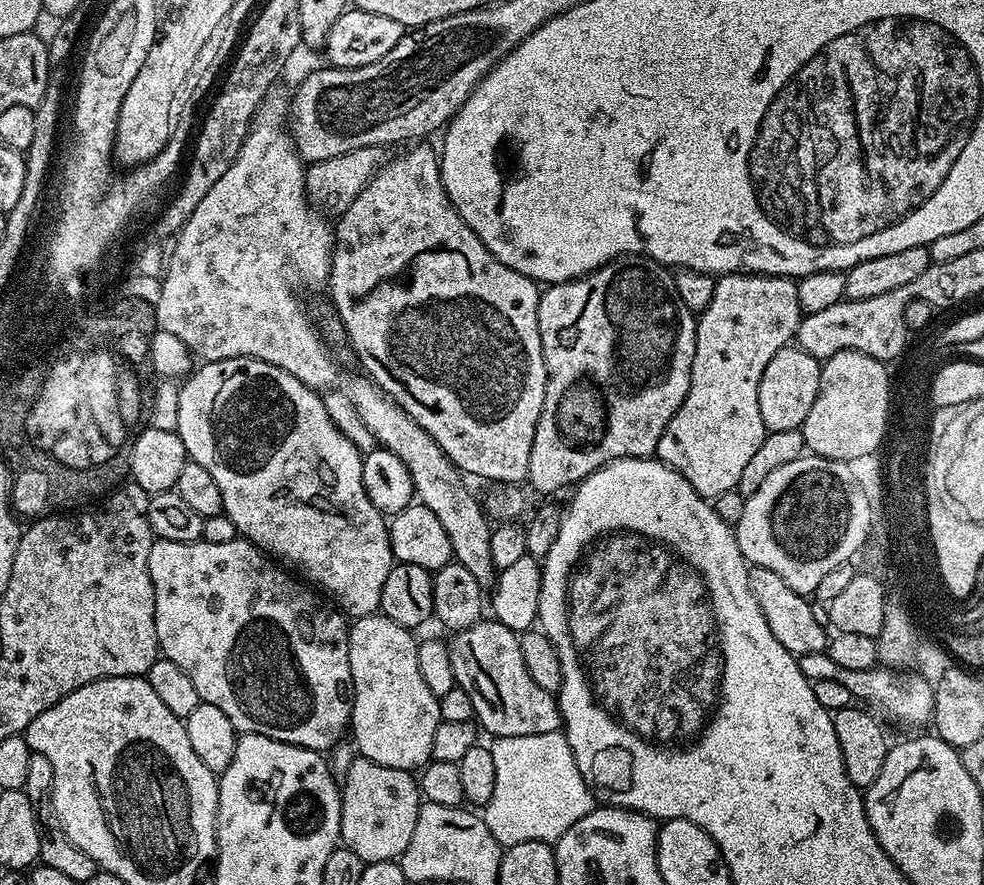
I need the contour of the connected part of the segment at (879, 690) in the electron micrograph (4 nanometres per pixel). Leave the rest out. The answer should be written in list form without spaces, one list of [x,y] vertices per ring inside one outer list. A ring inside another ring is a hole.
[[[827,651],[819,652],[818,654],[806,654],[799,657],[800,669],[802,674],[808,681],[834,681],[841,683],[846,690],[850,690],[853,699],[868,705],[871,709],[874,709],[877,713],[882,712],[888,719],[902,724],[904,726],[922,726],[926,722],[929,723],[932,720],[933,712],[933,690],[930,680],[922,678],[915,672],[902,673],[901,671],[886,668],[883,666],[877,666],[870,670],[847,670],[842,666],[838,666],[838,662],[834,662],[828,657]]]

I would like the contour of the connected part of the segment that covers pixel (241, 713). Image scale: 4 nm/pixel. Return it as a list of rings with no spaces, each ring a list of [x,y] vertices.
[[[156,538],[152,542],[148,569],[154,586],[154,626],[163,659],[174,662],[174,666],[187,668],[201,701],[210,706],[218,706],[218,710],[222,710],[222,714],[230,718],[237,733],[266,734],[266,738],[274,738],[278,742],[286,742],[299,748],[309,748],[321,754],[327,753],[345,739],[352,718],[352,675],[348,649],[350,624],[343,611],[337,610],[323,595],[317,594],[307,583],[301,582],[291,571],[285,570],[275,559],[269,558],[256,545],[243,538],[230,542],[206,542],[201,538],[193,544]]]

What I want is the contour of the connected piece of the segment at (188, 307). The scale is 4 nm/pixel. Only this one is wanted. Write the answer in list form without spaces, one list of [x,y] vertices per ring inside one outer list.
[[[269,91],[257,108],[256,117],[252,119],[252,126],[248,129],[248,137],[242,142],[240,153],[236,155],[236,160],[230,166],[230,170],[226,170],[226,174],[222,174],[222,178],[218,178],[218,182],[214,182],[214,186],[210,186],[210,194],[206,194],[206,198],[202,198],[202,202],[194,210],[194,214],[185,222],[184,227],[175,237],[174,243],[176,245],[173,246],[172,257],[168,260],[168,273],[163,274],[161,279],[161,297],[155,304],[156,323],[159,331],[174,334],[174,338],[182,338],[182,342],[186,342],[186,346],[192,351],[193,357],[199,358],[201,361],[242,358],[243,356],[254,358],[266,362],[270,366],[278,366],[282,370],[286,370],[286,374],[298,378],[298,382],[302,382],[307,388],[328,390],[340,384],[340,368],[332,361],[331,354],[333,355],[333,353],[330,351],[329,345],[322,339],[317,325],[316,328],[312,325],[312,320],[308,317],[303,302],[296,297],[295,288],[300,288],[303,284],[308,288],[316,288],[319,284],[320,287],[327,285],[328,275],[332,269],[332,249],[336,246],[336,233],[329,217],[313,208],[305,195],[306,164],[296,153],[296,144],[292,141],[292,133],[286,127],[286,117],[290,112],[290,100],[287,95],[284,97],[282,93],[276,91]]]

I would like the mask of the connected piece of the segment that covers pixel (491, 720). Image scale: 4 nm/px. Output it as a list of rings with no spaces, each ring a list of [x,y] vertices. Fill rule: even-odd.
[[[495,618],[481,619],[479,624],[455,633],[451,637],[450,666],[454,666],[456,687],[470,694],[470,702],[474,702],[474,720],[481,729],[489,732],[489,737],[525,736],[526,734],[550,734],[562,728],[560,705],[553,693],[542,690],[534,678],[530,678],[530,670],[526,670],[526,662],[522,662],[522,646],[520,636],[506,626],[499,624]]]

